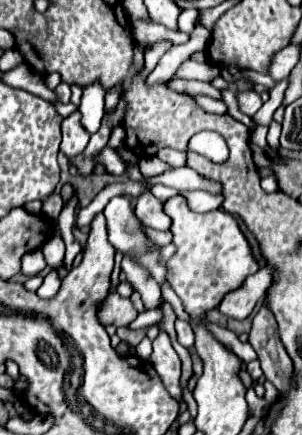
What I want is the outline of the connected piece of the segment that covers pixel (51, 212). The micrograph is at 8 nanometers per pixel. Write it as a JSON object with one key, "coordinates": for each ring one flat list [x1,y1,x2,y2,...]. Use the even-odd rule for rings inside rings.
{"coordinates":[[51,195,43,203,41,212,47,217,56,220,64,207,63,200,60,195]]}

